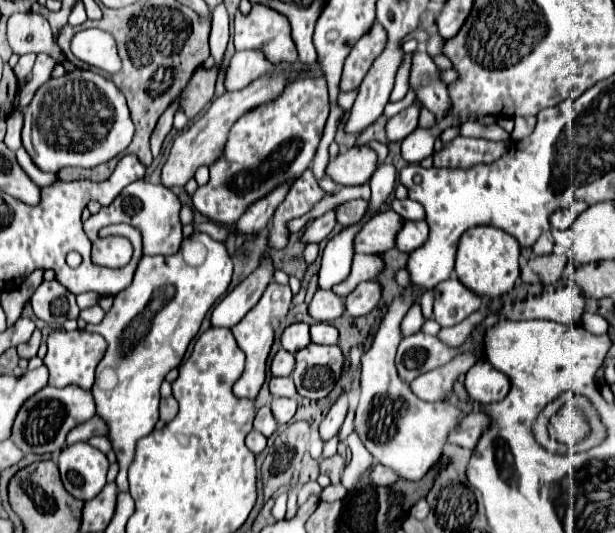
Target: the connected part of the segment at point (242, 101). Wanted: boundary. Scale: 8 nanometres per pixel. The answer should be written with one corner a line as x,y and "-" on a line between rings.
280,75
280,77
264,77
264,79
258,79
256,83
250,83
246,89
240,89
240,91
232,91
232,93
224,93
222,97
218,97
210,109
206,111
204,117
200,117
188,131
184,131
182,135
176,137
174,145
172,145
172,151
162,167
162,185
172,189
172,187
184,187
196,173
196,169
200,165
210,165
220,153
222,153
222,147
226,143
226,137
228,137
228,131
232,127
232,123
236,119
240,119
240,115
244,115
244,111
256,107
256,105
262,105
270,99
274,99
276,95
280,95
280,91
286,87
288,81
294,81
298,75

